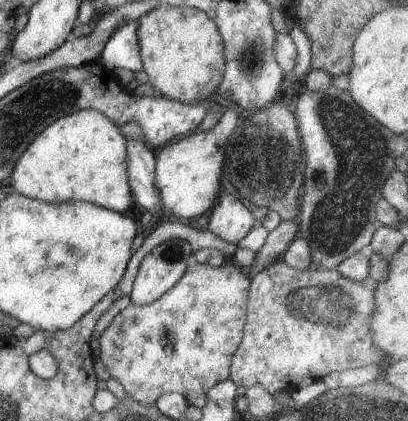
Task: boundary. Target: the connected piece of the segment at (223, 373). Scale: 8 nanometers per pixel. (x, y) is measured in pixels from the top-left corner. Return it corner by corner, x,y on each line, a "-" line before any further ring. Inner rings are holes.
229,260
221,267
201,264
192,265
192,267
187,269
180,281
167,293
164,293
157,301
144,306
130,304
126,309
120,311
120,313
112,319
112,323
110,323
102,335
100,335
99,340
95,344
95,356
102,360
110,376
118,380
118,382
124,386
127,396
130,396
131,399
138,401
140,404
155,405
156,399
160,397
160,395
170,394
171,392
178,393
184,397
191,393
198,393
198,395
206,394
212,387
230,378
232,357
238,350
243,339
243,328
245,327
247,317
247,294
249,293
248,289
251,285
250,279
252,275
253,273
250,270
244,271
238,268
232,260

